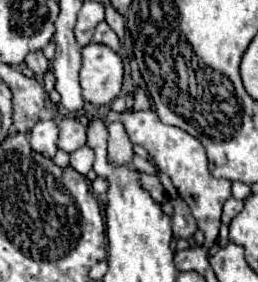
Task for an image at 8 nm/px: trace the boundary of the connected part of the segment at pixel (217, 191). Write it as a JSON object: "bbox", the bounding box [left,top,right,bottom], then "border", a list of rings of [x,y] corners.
{"bbox":[120,109,232,249],"border":[[[148,109],[148,111],[126,111],[122,113],[120,119],[128,131],[128,137],[132,143],[142,145],[154,159],[154,163],[160,167],[160,171],[164,171],[178,195],[182,195],[182,199],[190,205],[192,215],[198,223],[198,229],[204,233],[204,247],[210,249],[218,237],[220,231],[220,215],[222,215],[222,205],[224,201],[232,195],[230,191],[230,181],[228,179],[216,179],[212,177],[212,173],[208,171],[208,161],[206,161],[206,153],[204,147],[198,139],[194,139],[192,135],[188,135],[186,131],[172,127],[172,125],[164,125],[160,123],[158,115]]]}

